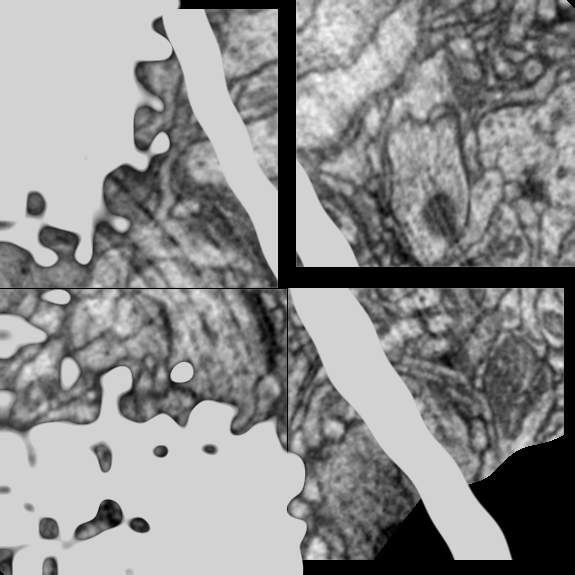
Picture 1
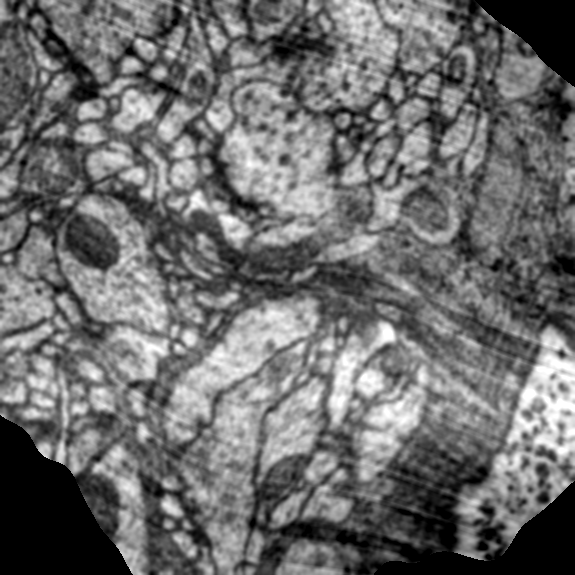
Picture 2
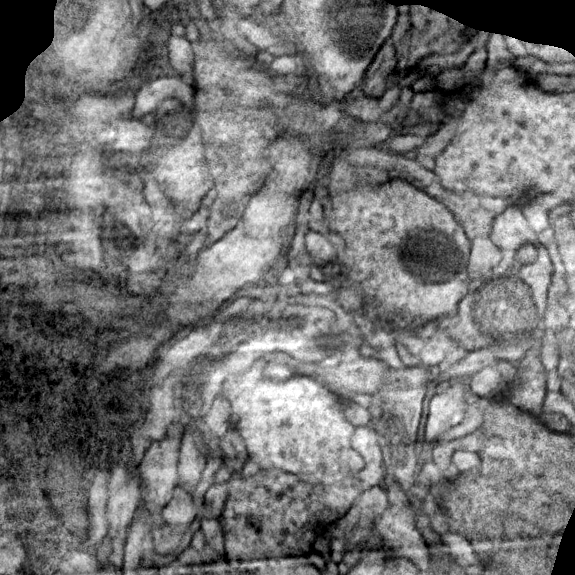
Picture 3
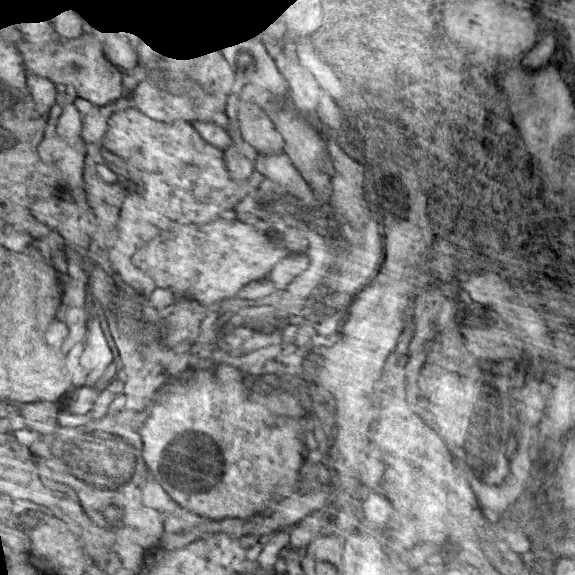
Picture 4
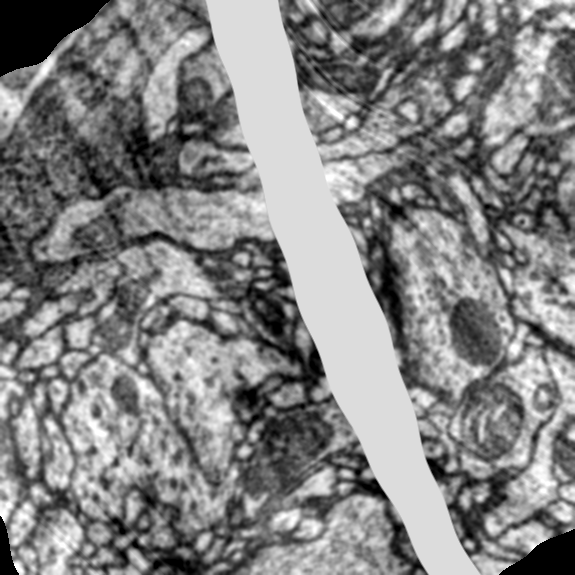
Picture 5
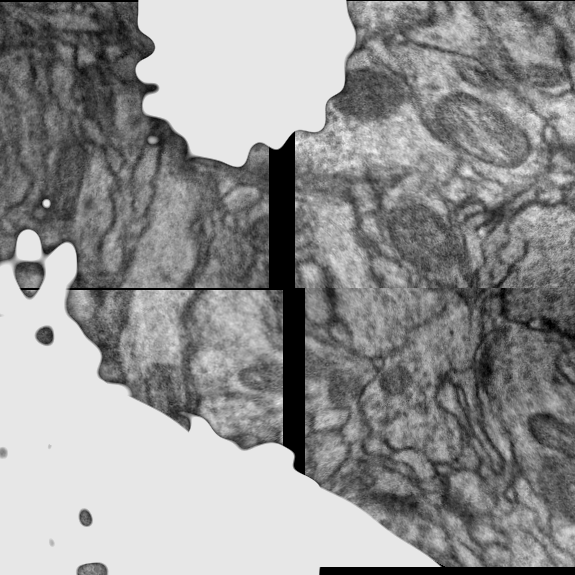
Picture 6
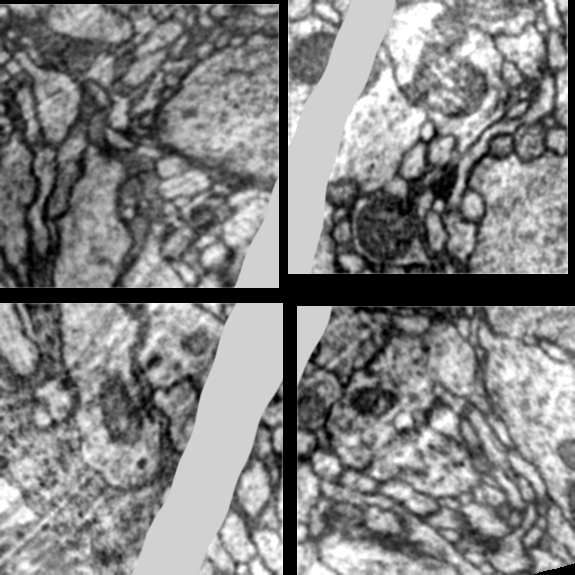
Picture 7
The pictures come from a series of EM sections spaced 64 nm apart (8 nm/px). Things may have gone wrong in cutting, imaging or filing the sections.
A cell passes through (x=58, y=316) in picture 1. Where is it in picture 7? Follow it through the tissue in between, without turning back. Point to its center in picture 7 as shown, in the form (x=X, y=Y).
(x=236, y=538)

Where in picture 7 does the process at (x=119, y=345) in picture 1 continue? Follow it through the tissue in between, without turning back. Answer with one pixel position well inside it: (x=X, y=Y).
(x=304, y=495)

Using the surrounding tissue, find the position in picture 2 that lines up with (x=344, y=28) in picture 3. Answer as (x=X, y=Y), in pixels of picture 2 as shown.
(x=111, y=515)

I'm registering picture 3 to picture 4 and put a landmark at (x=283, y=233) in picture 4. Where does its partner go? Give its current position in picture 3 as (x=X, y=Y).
(x=225, y=421)

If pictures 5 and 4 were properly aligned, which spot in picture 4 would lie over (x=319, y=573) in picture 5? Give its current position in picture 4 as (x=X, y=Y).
(x=11, y=337)

